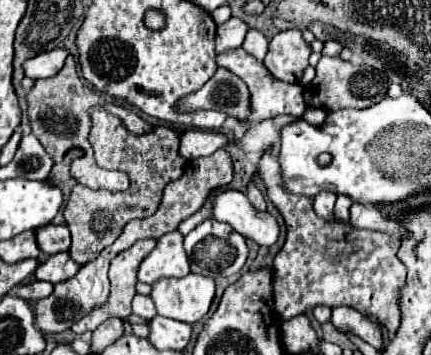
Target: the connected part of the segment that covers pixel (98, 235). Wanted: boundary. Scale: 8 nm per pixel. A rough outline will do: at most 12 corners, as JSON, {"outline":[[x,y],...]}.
{"outline":[[91,108],[97,164],[127,170],[125,192],[81,184],[65,206],[81,266],[129,220],[155,214],[187,164],[167,126],[135,136]]}

